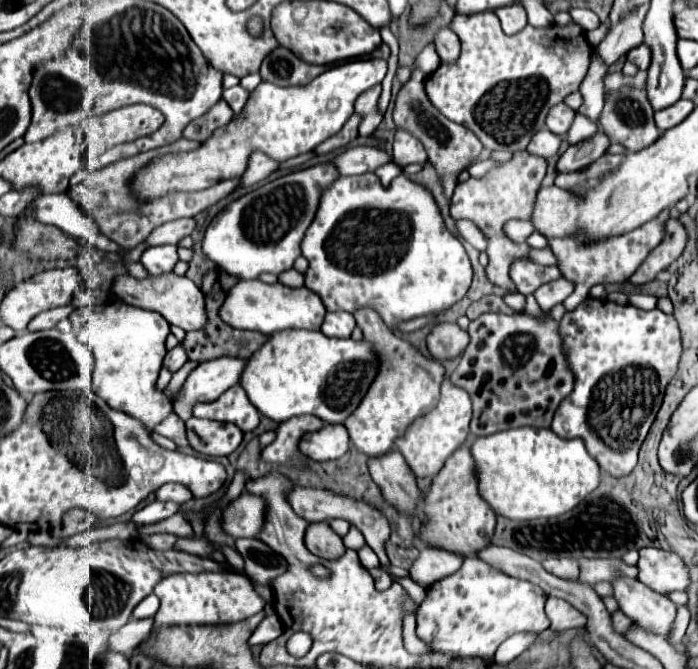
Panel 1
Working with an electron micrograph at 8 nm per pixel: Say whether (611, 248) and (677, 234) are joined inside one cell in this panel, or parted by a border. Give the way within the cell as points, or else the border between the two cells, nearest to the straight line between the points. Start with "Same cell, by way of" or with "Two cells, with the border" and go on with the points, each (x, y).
Two cells, with the border (627, 281), (634, 274), (634, 271), (642, 265), (648, 253), (662, 241), (665, 233), (663, 224), (669, 218)

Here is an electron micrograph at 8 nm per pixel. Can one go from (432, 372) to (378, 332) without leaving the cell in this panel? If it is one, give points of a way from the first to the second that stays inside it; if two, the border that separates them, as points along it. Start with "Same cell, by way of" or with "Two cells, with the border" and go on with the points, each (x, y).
Same cell, by way of (431, 368), (399, 363)

